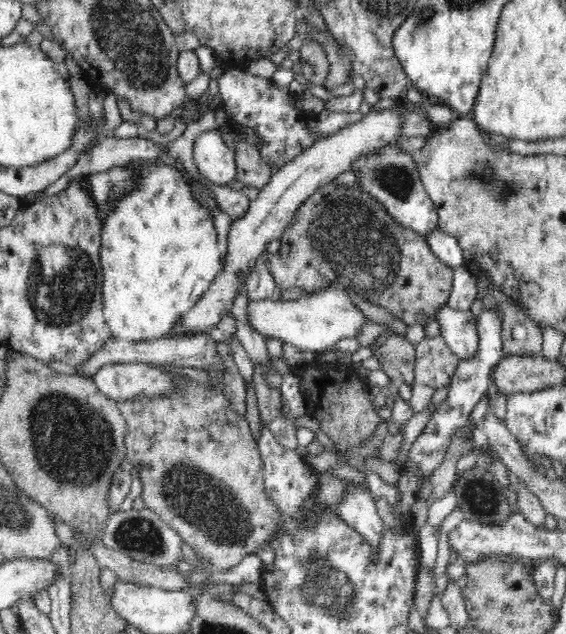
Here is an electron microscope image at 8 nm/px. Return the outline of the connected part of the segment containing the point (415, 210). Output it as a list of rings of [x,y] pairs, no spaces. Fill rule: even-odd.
[[[383,145],[372,154],[363,154],[355,161],[354,170],[360,172],[362,190],[374,196],[388,214],[403,227],[407,227],[426,238],[432,230],[439,227],[437,207],[423,187],[416,162],[410,152],[398,152],[396,146]]]

